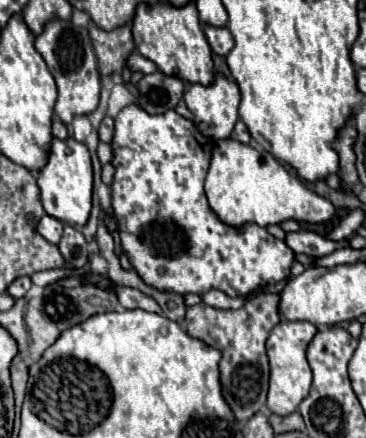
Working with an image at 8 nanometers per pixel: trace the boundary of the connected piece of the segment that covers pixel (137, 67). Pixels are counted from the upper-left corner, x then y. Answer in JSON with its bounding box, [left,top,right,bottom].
[129,51,157,73]

